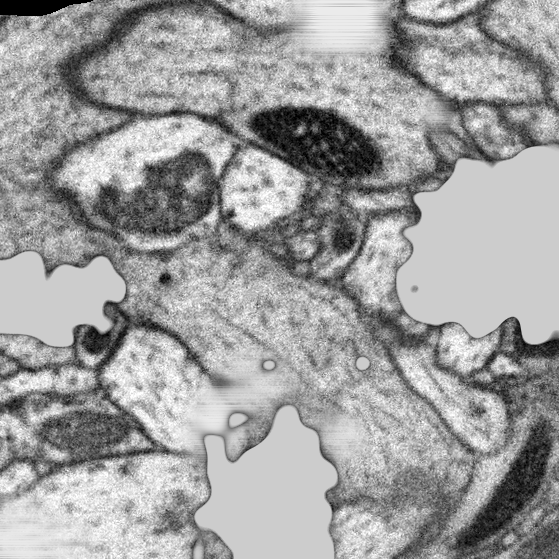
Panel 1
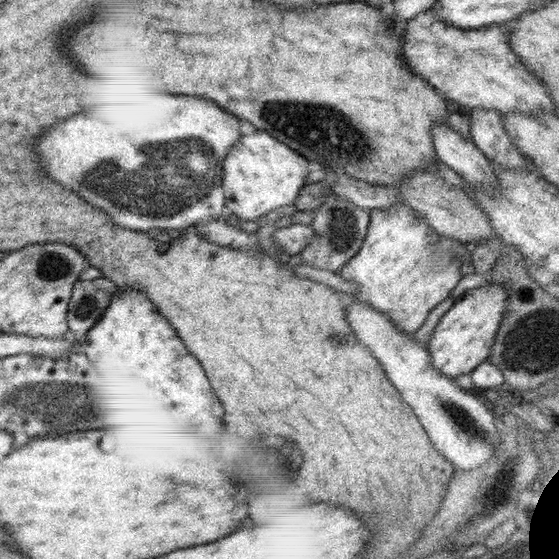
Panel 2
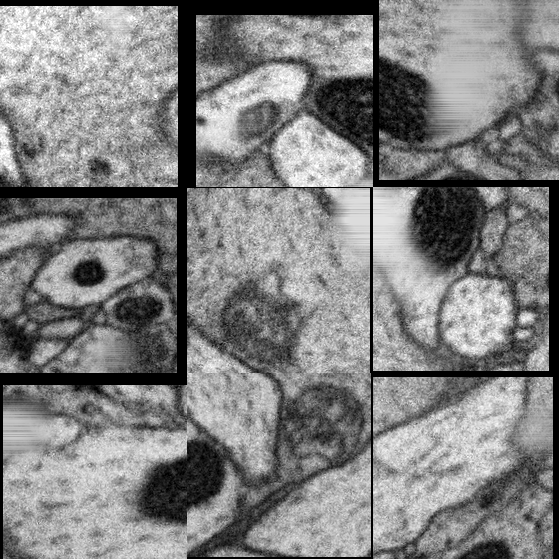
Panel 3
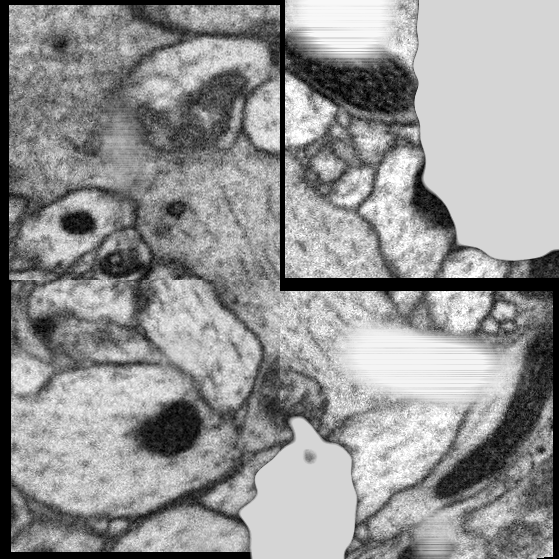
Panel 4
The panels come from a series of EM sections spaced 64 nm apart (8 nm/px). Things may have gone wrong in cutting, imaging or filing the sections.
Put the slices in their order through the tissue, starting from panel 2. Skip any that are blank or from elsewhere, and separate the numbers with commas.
2, 1, 4, 3

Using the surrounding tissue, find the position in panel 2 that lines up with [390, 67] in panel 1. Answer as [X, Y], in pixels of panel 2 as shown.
[406, 68]

